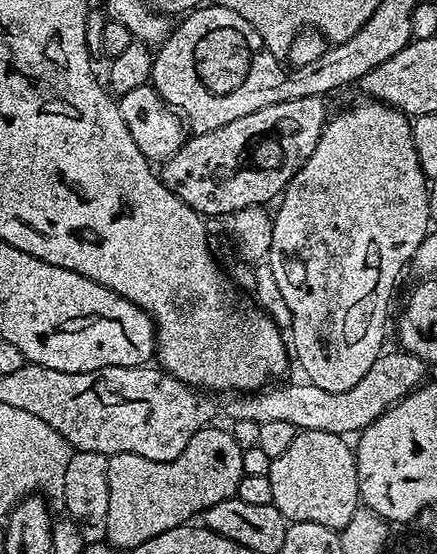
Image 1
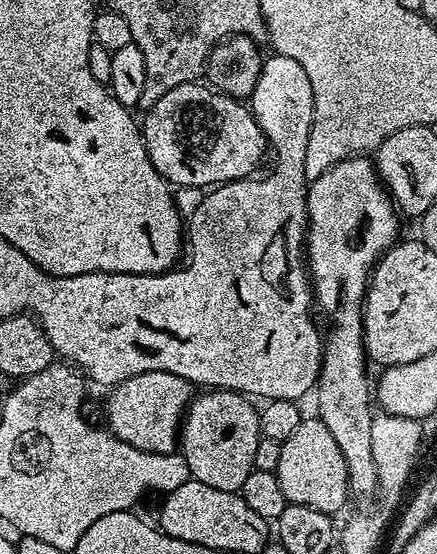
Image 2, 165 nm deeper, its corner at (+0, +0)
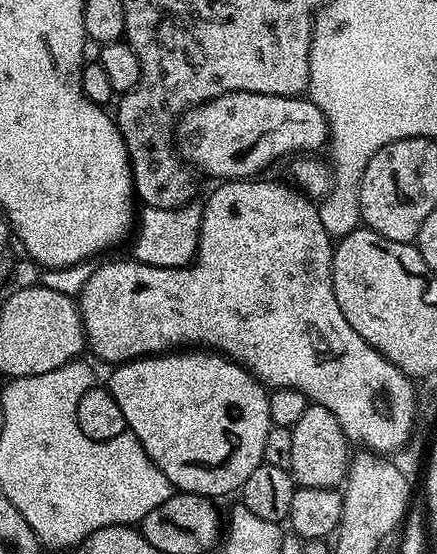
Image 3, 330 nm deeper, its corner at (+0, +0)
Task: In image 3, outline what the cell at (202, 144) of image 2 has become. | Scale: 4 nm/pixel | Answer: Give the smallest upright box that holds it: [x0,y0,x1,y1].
[174,92,328,182]

